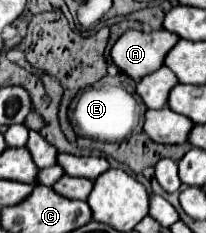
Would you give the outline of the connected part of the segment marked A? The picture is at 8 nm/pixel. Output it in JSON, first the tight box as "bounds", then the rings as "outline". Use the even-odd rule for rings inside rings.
{"bounds":[110,29,178,81],"outline":[[[164,29],[152,33],[126,31],[114,43],[110,57],[124,75],[138,81],[162,65],[166,53],[172,49],[176,41],[178,35]]]}

